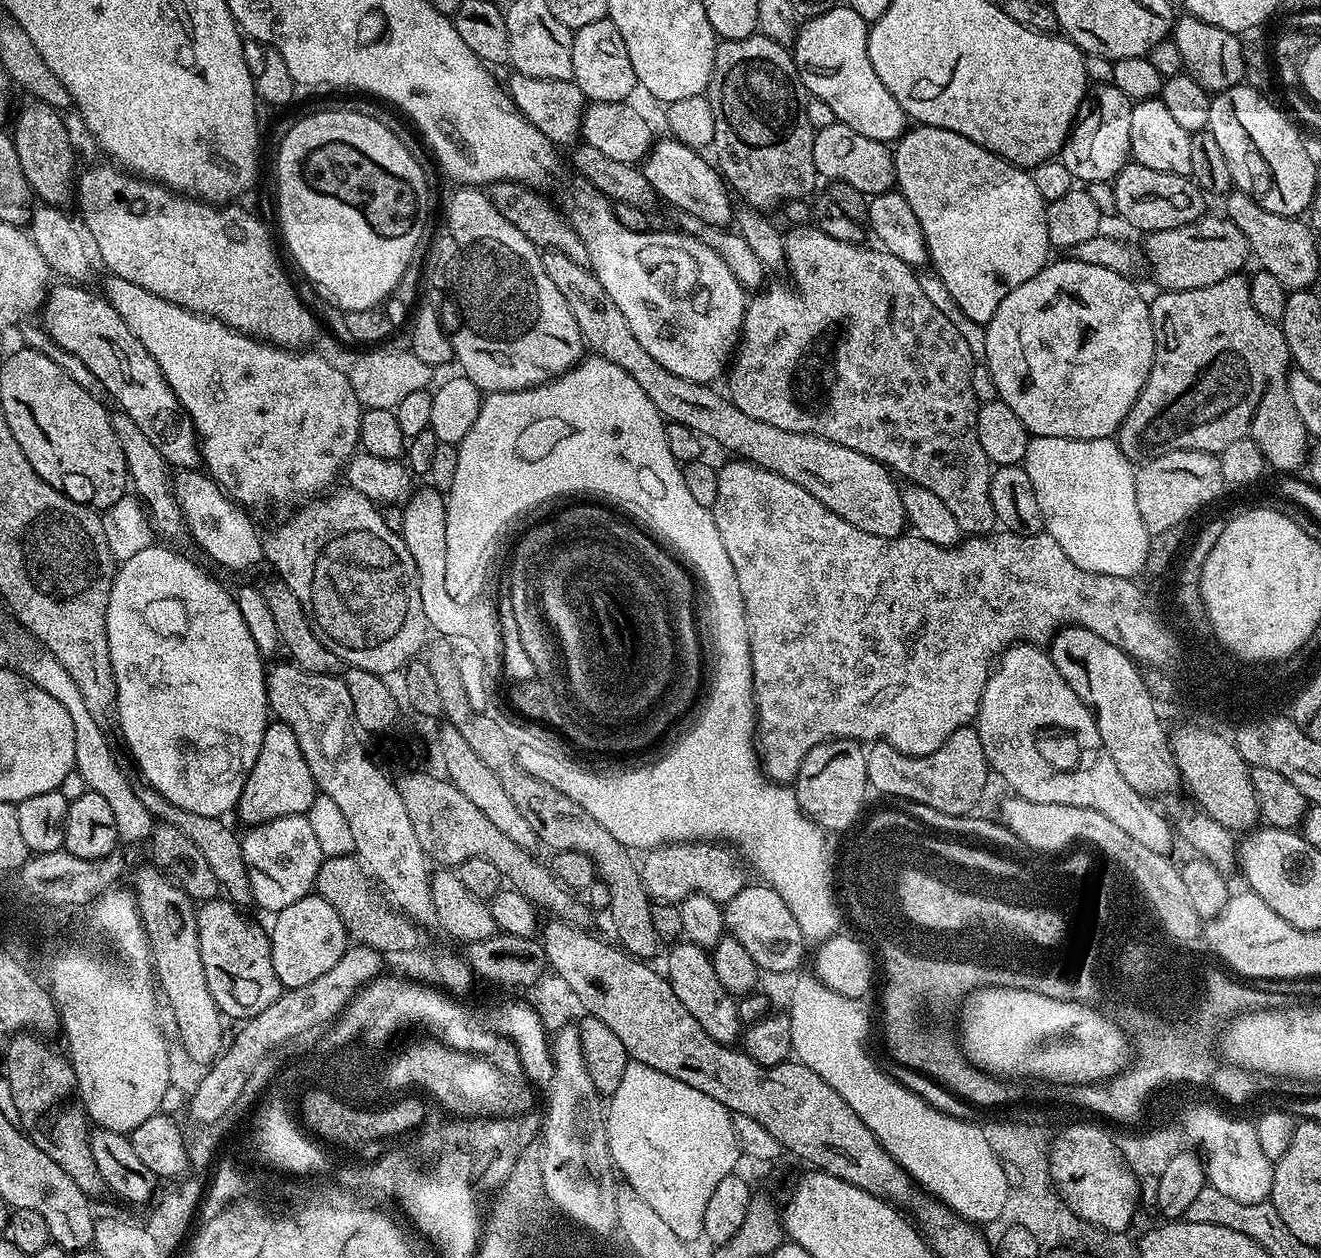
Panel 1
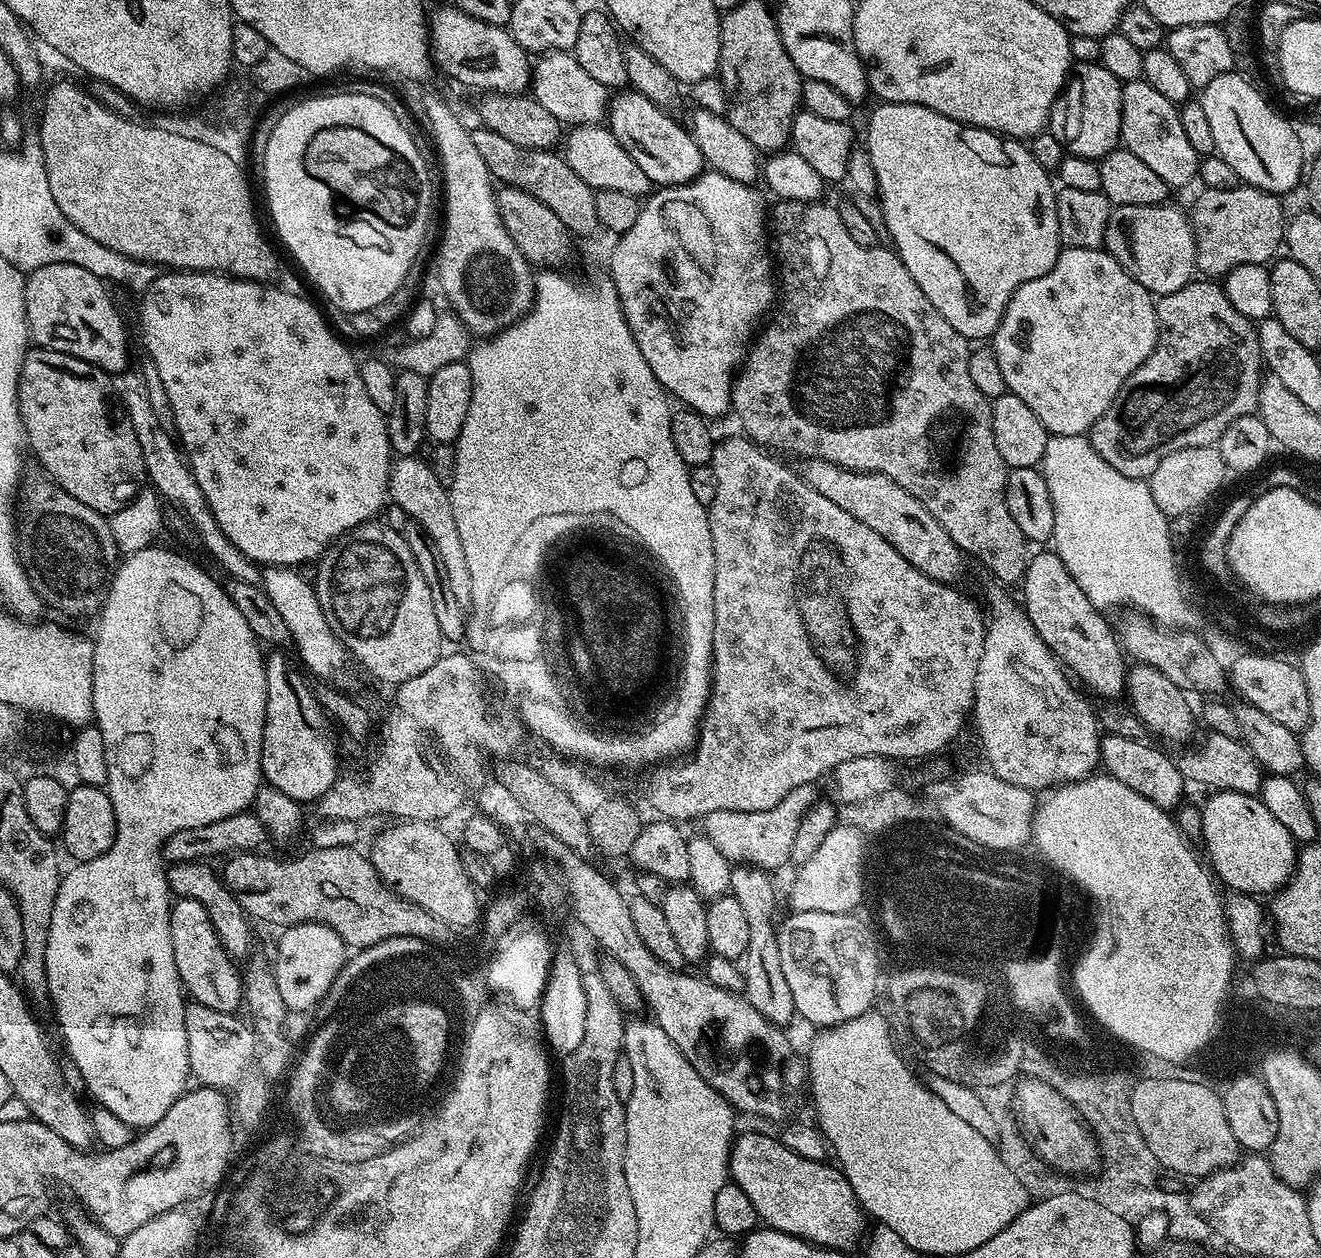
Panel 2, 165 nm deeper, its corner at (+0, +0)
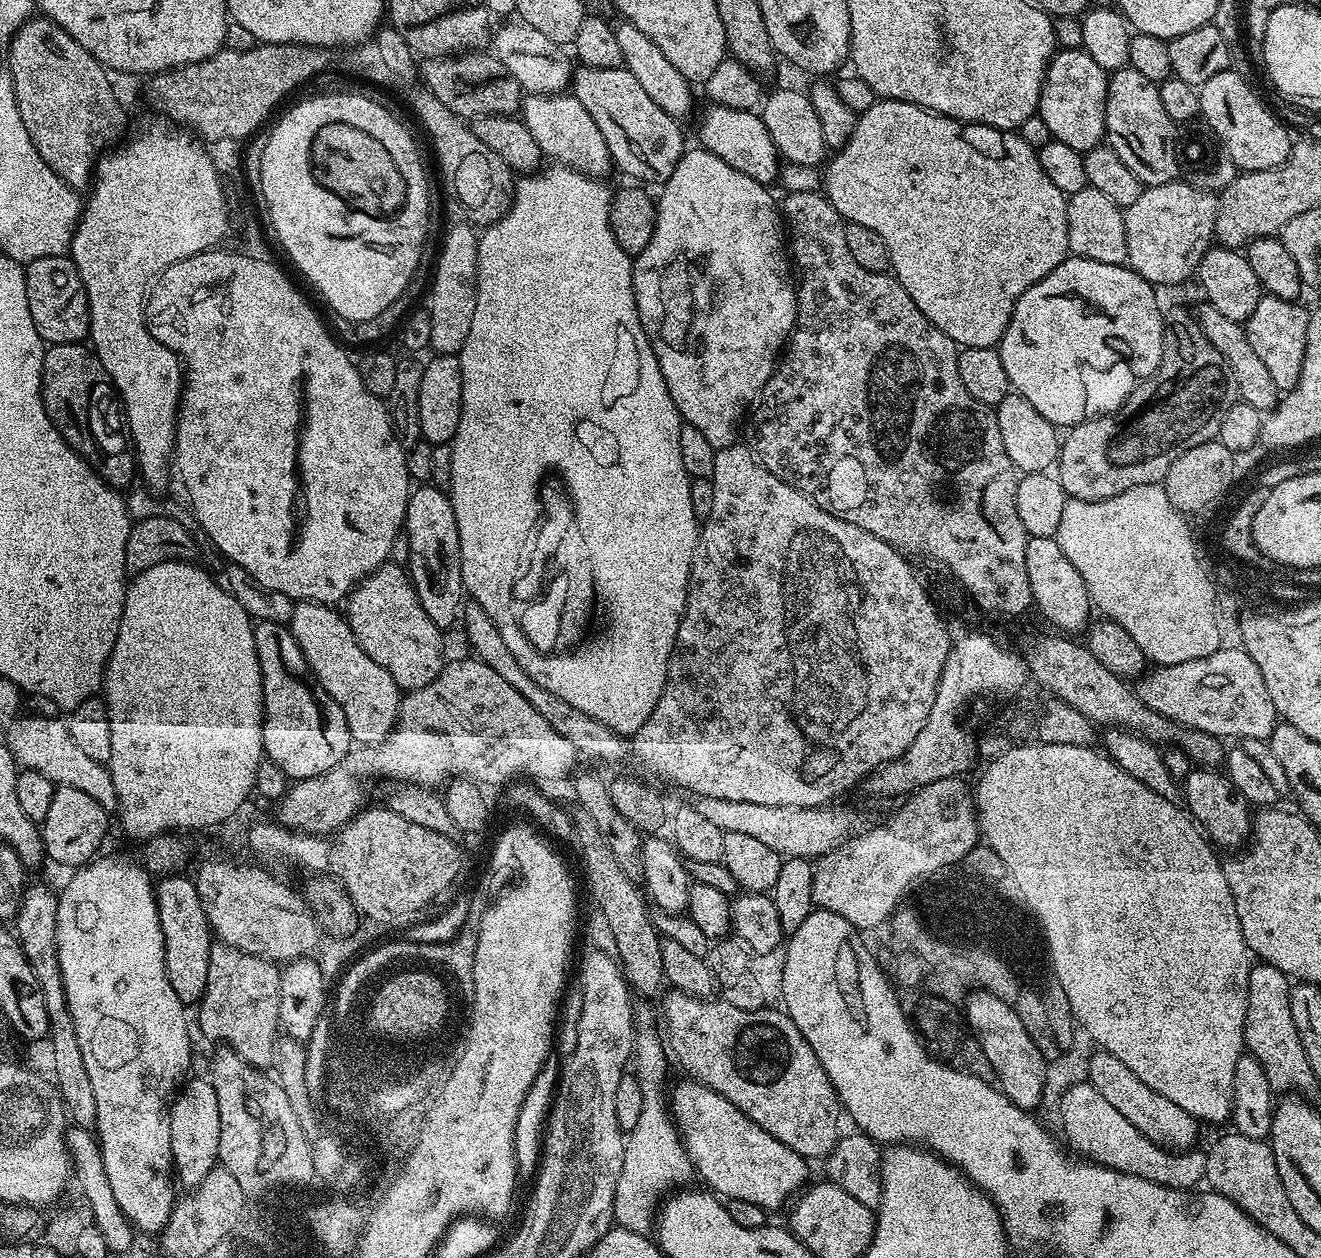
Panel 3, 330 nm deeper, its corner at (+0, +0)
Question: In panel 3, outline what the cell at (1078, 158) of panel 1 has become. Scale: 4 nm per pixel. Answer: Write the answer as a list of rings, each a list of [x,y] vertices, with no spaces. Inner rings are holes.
[[[1078,48],[1057,51],[1049,62],[1044,77],[1044,88],[1040,92],[1039,116],[1050,126],[1054,140],[1086,153],[1097,148],[1105,139],[1106,98],[1108,97],[1109,73]]]

